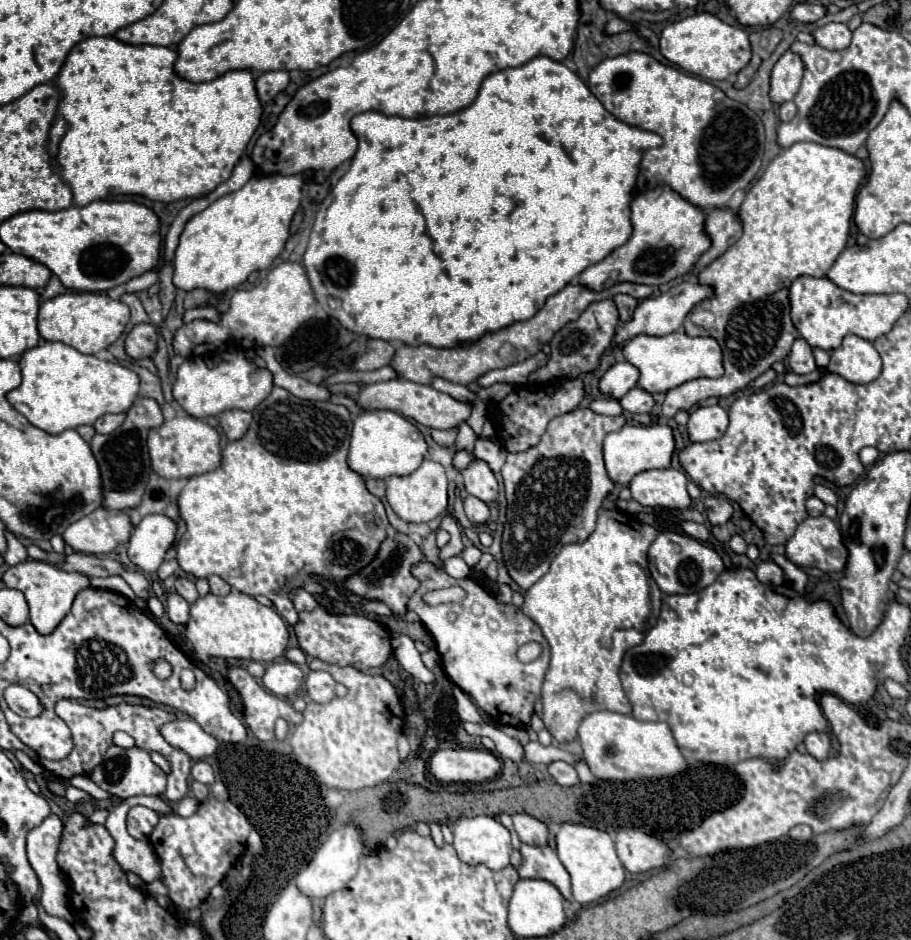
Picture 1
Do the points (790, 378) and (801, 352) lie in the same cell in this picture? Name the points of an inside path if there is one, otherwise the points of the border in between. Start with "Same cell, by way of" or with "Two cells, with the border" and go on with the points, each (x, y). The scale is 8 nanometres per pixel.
Two cells, with the border (788, 370), (793, 371), (794, 373), (797, 373), (799, 375), (807, 375), (813, 372), (818, 367)

